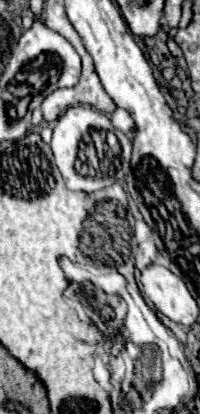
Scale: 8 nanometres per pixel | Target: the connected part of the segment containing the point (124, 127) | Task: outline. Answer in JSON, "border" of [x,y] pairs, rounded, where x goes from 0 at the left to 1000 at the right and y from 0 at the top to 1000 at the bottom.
{"border":[[[585,261],[585,266],[555,275],[555,295],[575,300],[575,309],[595,309],[595,314],[625,319],[625,324],[675,319],[675,295],[665,295],[665,285],[645,280],[645,271],[625,271],[625,266],[605,266],[605,261]]]}

